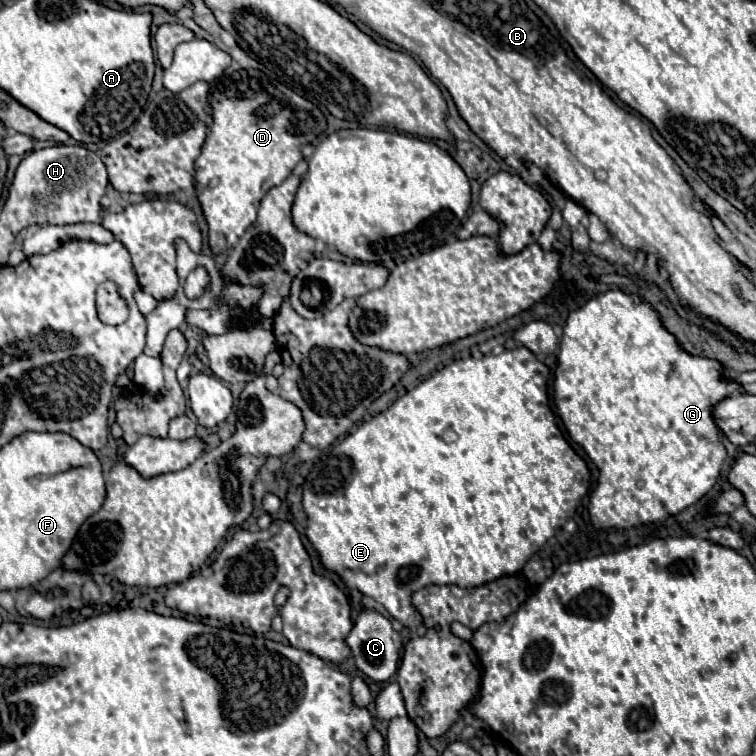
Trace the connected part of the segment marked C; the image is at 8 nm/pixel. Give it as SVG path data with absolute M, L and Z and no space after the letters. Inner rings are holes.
M362 610L358 614L350 634L346 636L346 644L352 650L356 668L362 670L374 682L384 682L396 672L398 658L400 658L400 648L402 648L402 638L392 628L390 620L386 616L382 616L380 612L376 612L376 610Z

